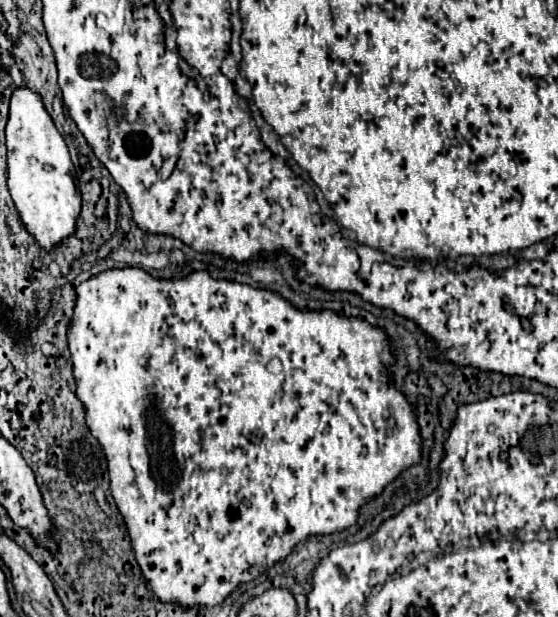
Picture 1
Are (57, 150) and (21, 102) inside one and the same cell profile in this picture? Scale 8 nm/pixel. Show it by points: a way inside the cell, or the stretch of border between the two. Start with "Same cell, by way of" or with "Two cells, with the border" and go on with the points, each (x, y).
Same cell, by way of (49, 156)

